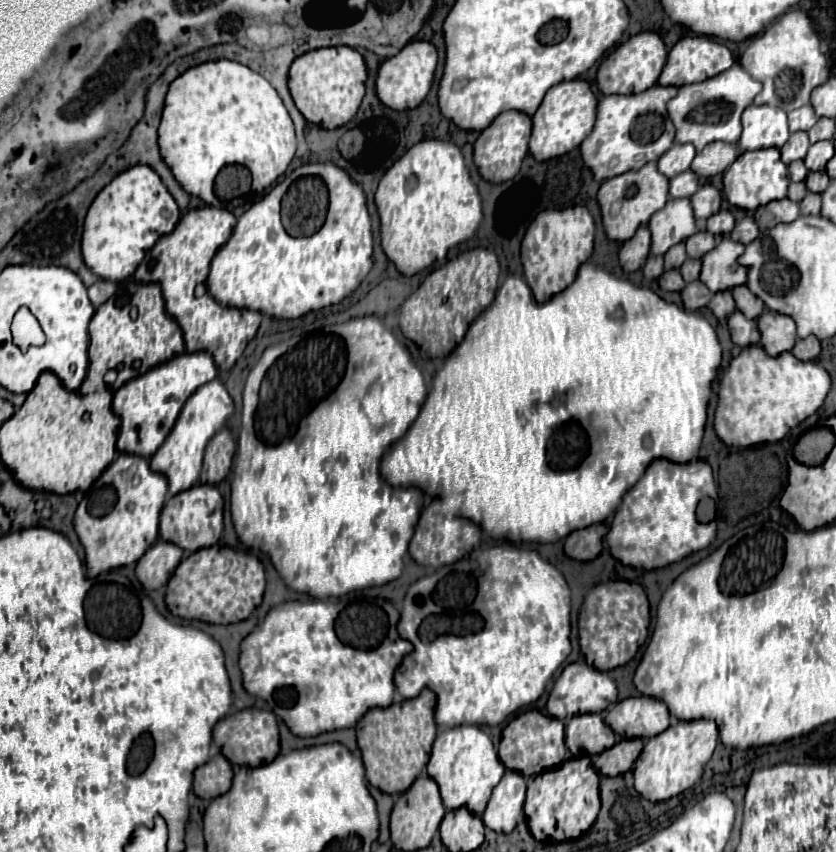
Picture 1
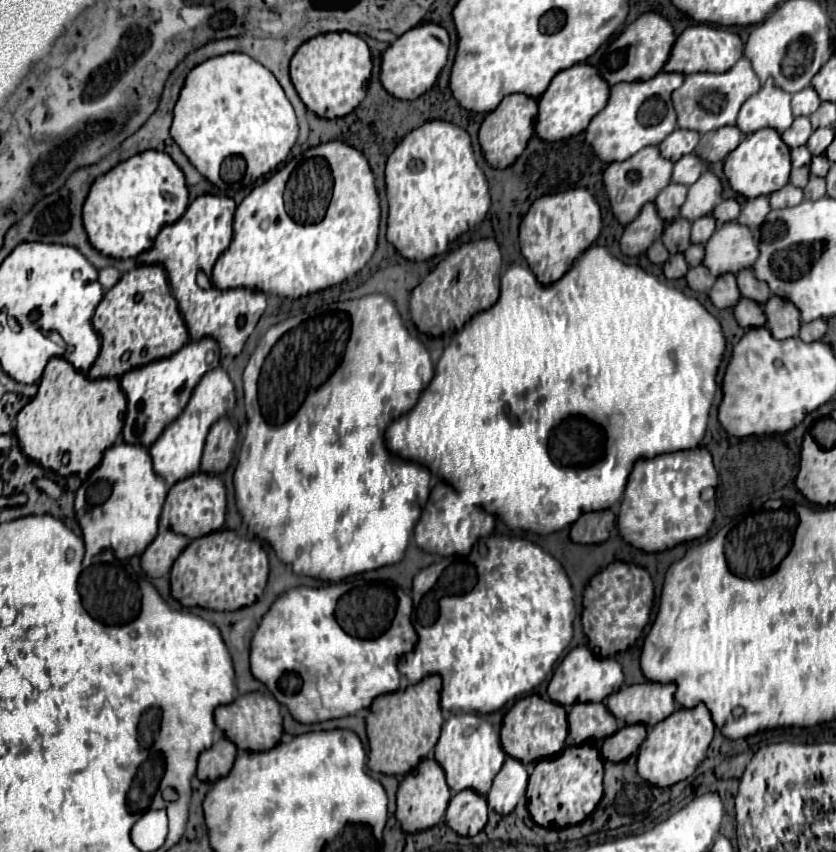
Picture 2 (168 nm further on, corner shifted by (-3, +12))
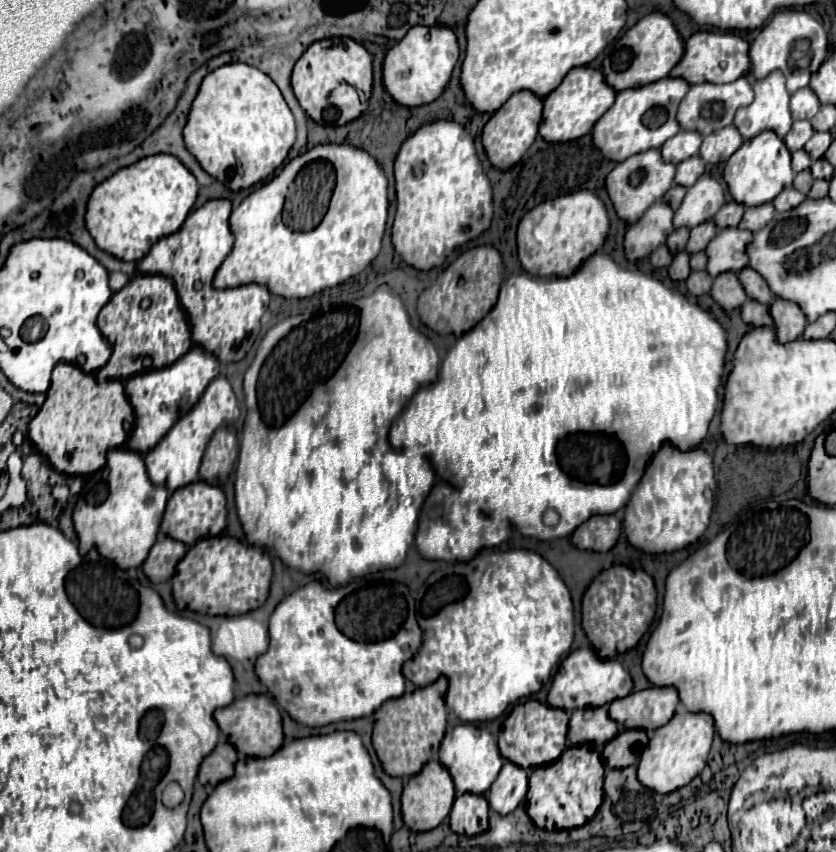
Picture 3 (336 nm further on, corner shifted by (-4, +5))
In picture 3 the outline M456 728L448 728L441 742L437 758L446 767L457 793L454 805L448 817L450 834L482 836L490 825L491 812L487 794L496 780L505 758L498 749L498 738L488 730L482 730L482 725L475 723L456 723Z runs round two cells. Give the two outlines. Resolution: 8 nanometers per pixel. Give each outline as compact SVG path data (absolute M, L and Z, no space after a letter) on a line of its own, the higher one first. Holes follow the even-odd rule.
M456 724L456 728L450 726L446 731L437 758L450 772L457 795L472 793L487 796L505 761L498 749L498 738L495 734L492 738L492 734L488 730L482 730L484 726L480 724Z
M457 795L448 817L450 834L482 836L490 825L491 812L485 795Z

